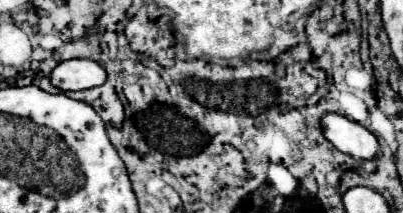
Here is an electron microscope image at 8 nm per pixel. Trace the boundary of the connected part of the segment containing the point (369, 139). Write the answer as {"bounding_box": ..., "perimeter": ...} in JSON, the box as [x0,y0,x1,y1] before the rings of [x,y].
{"bounding_box":[323,114,379,160],"perimeter":[[[327,114],[323,120],[325,138],[343,154],[361,160],[373,160],[379,150],[379,142],[375,134],[371,134],[359,122],[353,122],[341,114]]]}

